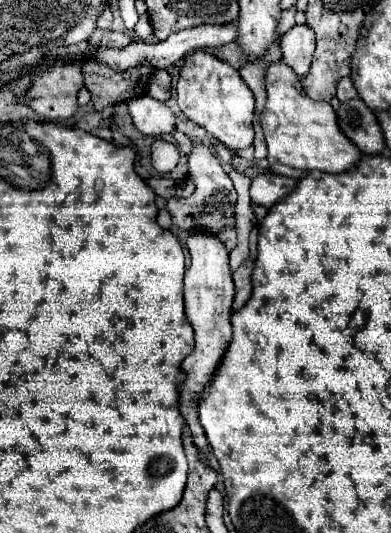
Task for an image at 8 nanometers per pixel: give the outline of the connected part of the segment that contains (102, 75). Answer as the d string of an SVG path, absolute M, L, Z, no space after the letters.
M86 62L82 66L84 84L92 94L94 108L102 112L106 106L126 102L130 98L146 94L150 80L150 68L138 66L126 72L114 72L112 68L96 62Z

